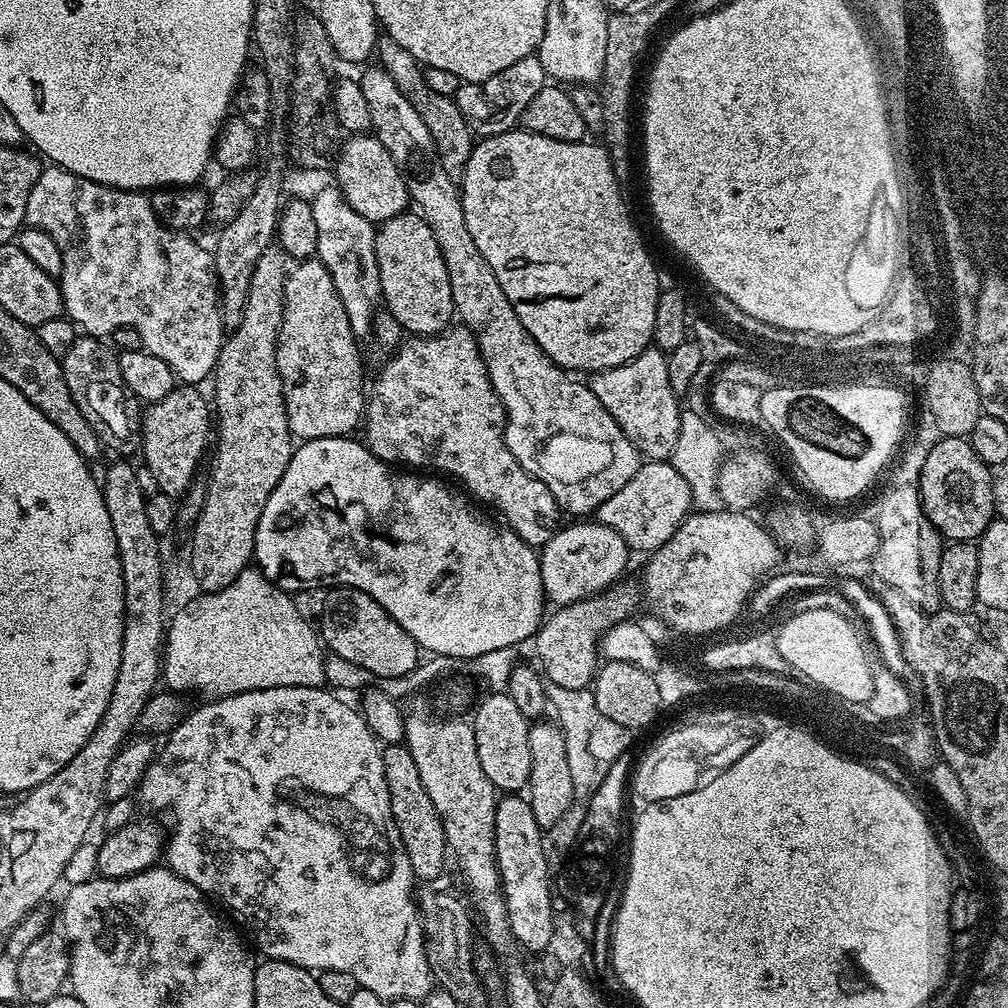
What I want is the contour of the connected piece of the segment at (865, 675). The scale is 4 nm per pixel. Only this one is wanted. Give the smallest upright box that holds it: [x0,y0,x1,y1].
[775,610,874,706]

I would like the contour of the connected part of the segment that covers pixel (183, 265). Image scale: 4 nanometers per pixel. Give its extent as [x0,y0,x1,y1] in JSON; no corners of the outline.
[24,166,226,386]

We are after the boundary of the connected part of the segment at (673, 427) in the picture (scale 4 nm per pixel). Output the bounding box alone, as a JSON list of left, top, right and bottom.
[590,346,682,461]

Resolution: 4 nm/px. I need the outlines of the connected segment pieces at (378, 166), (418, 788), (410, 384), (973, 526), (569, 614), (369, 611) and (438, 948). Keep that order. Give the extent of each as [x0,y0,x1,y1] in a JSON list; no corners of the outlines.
[[334,134,409,226],[382,742,450,882],[362,326,562,549],[918,437,994,542],[534,582,636,690],[318,586,422,678],[418,886,484,1006]]

